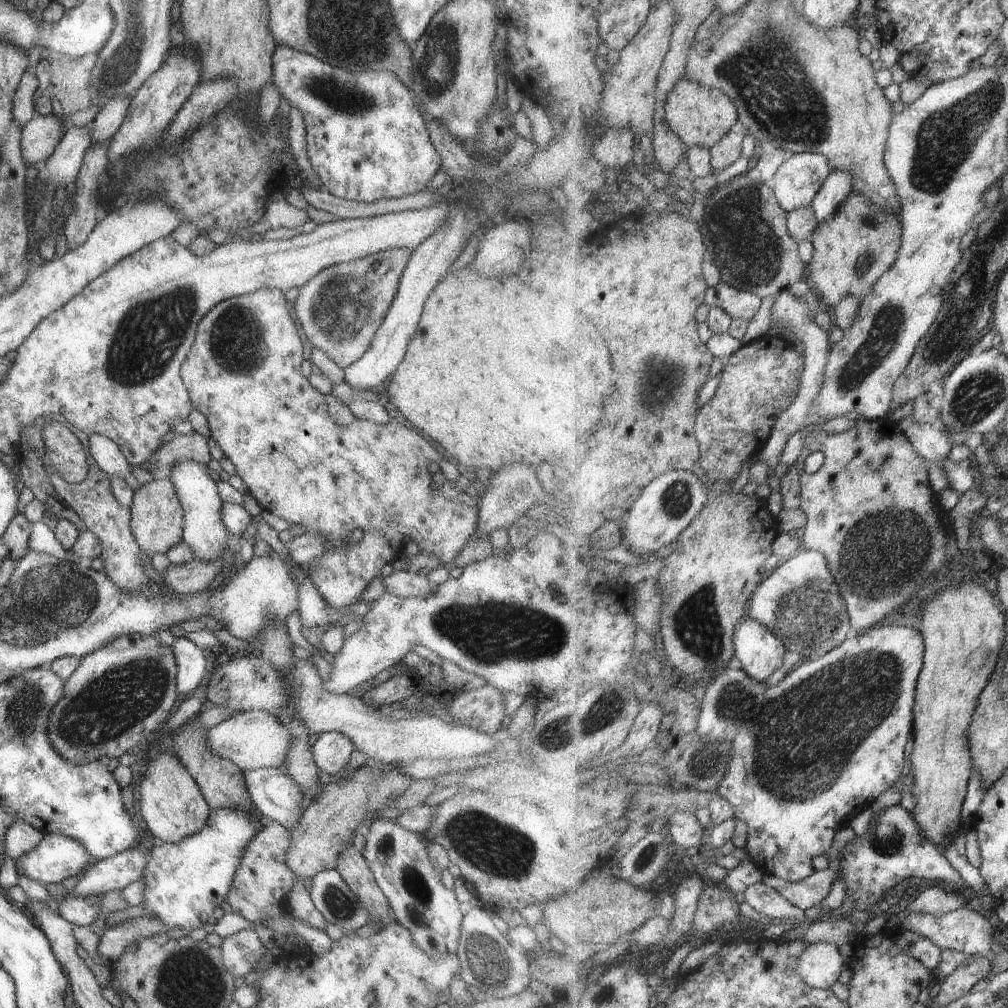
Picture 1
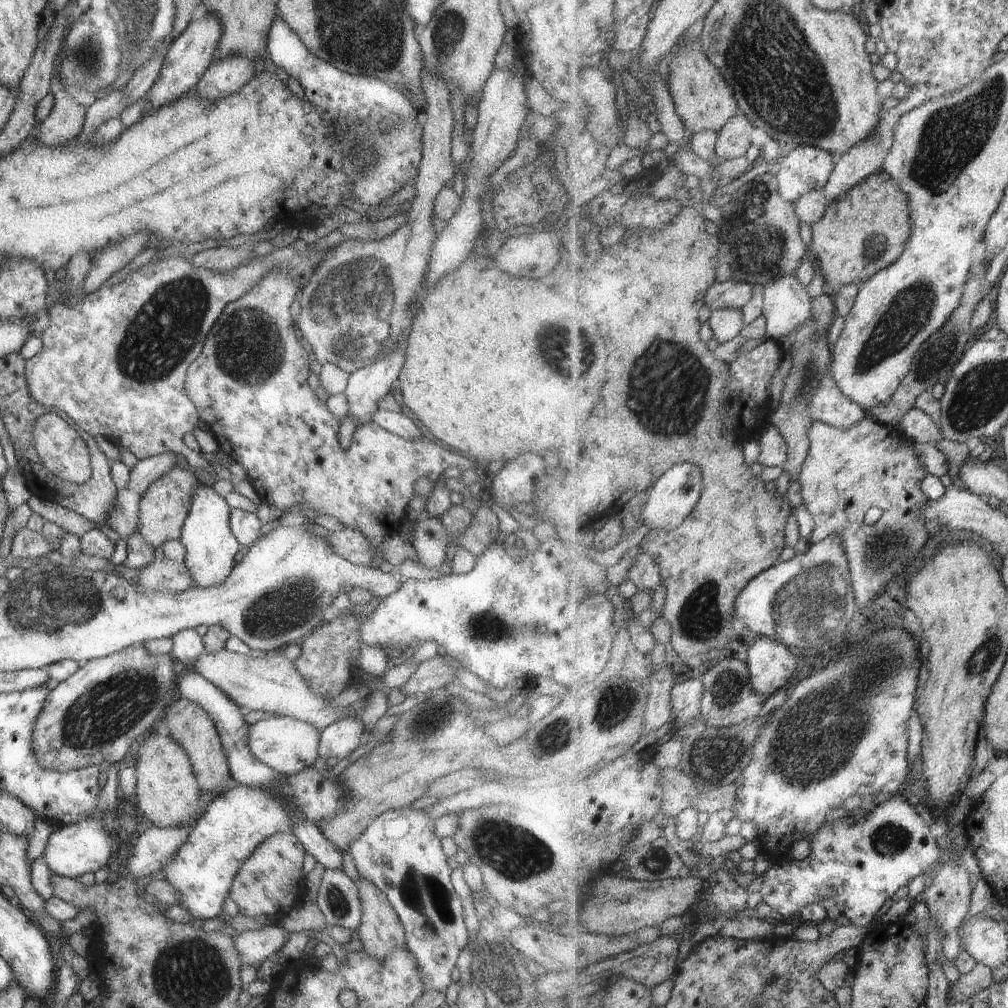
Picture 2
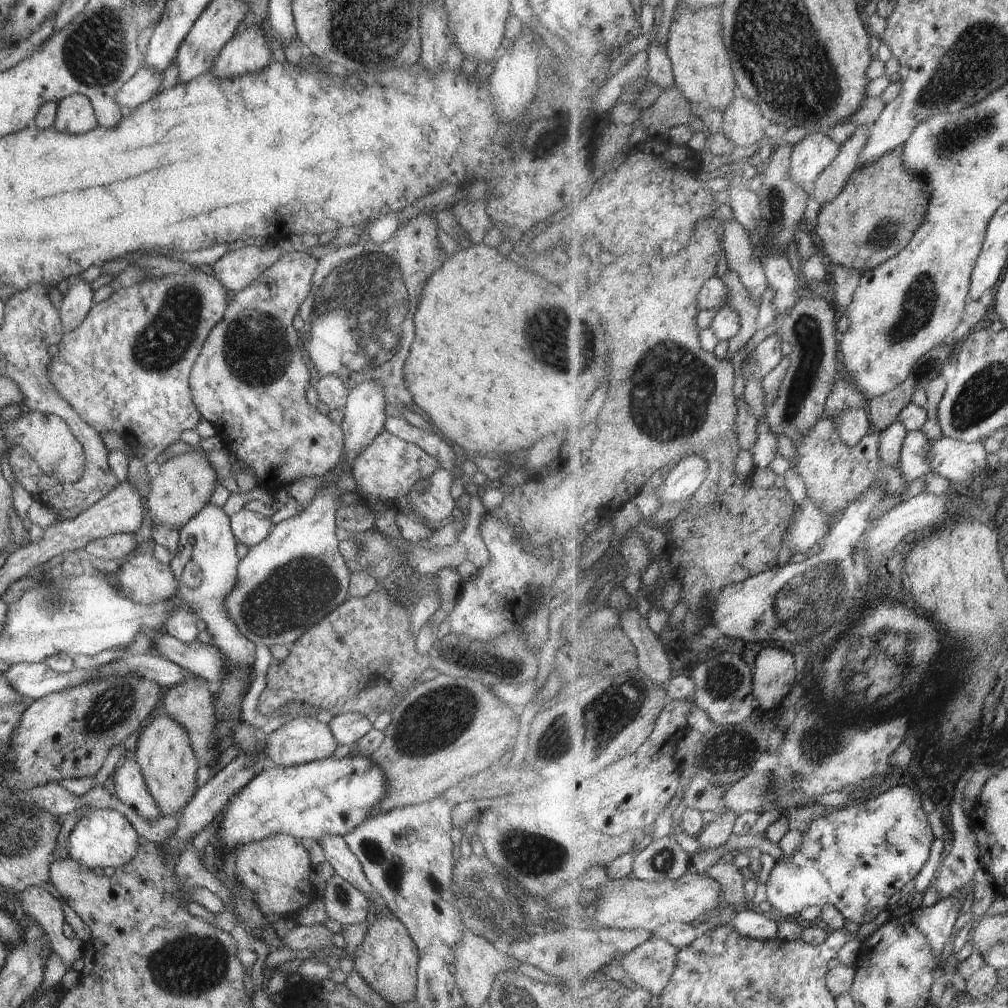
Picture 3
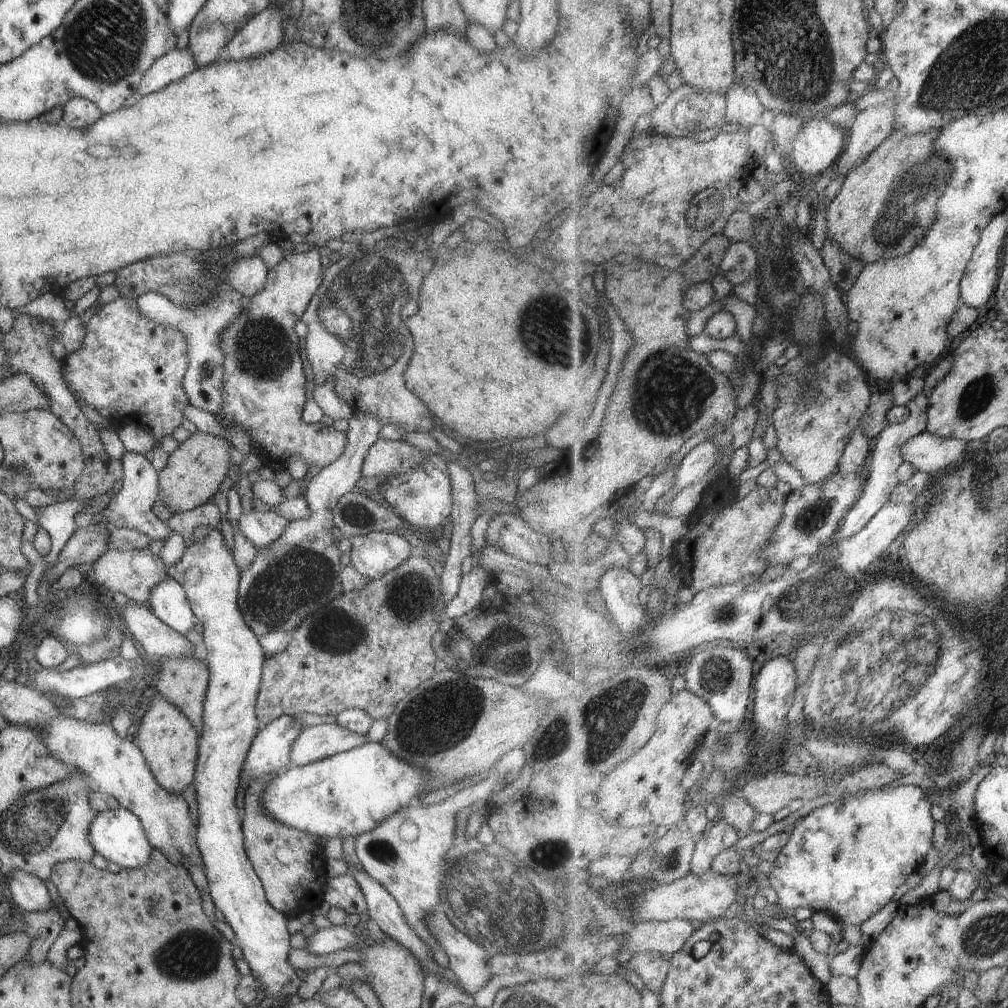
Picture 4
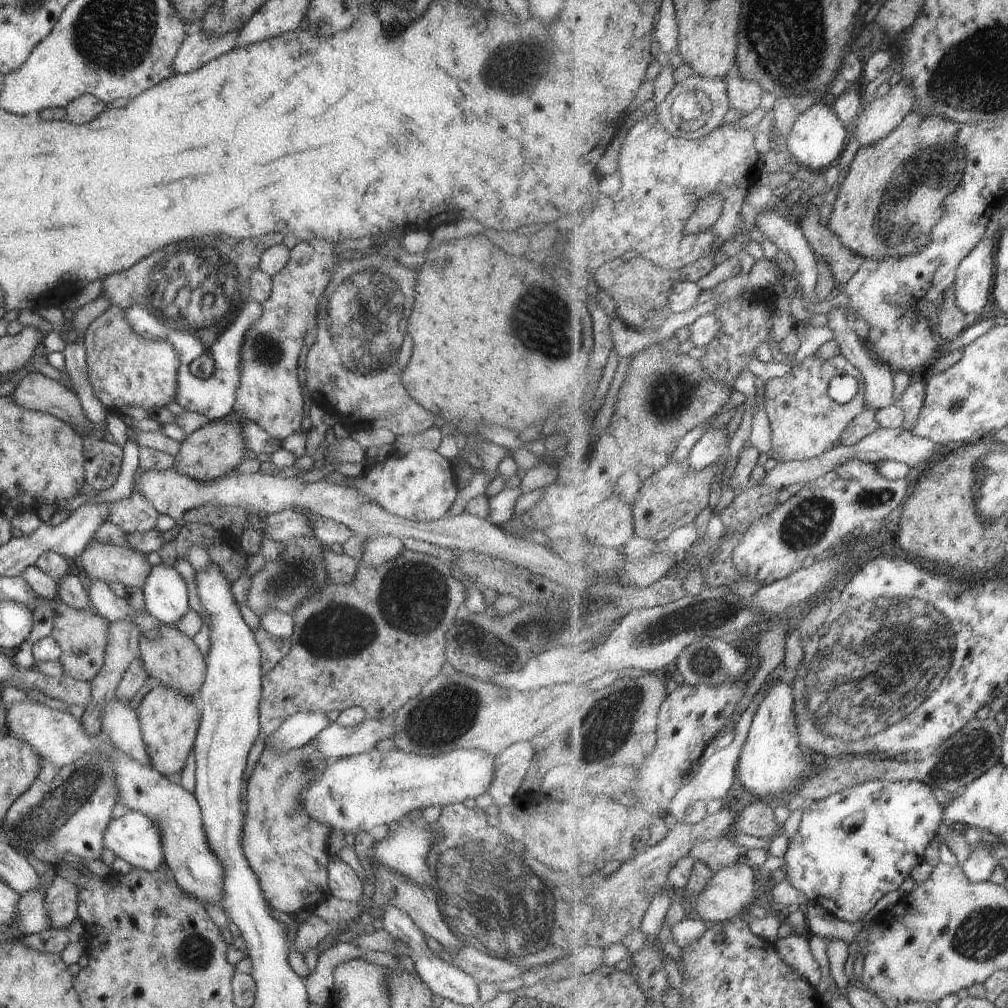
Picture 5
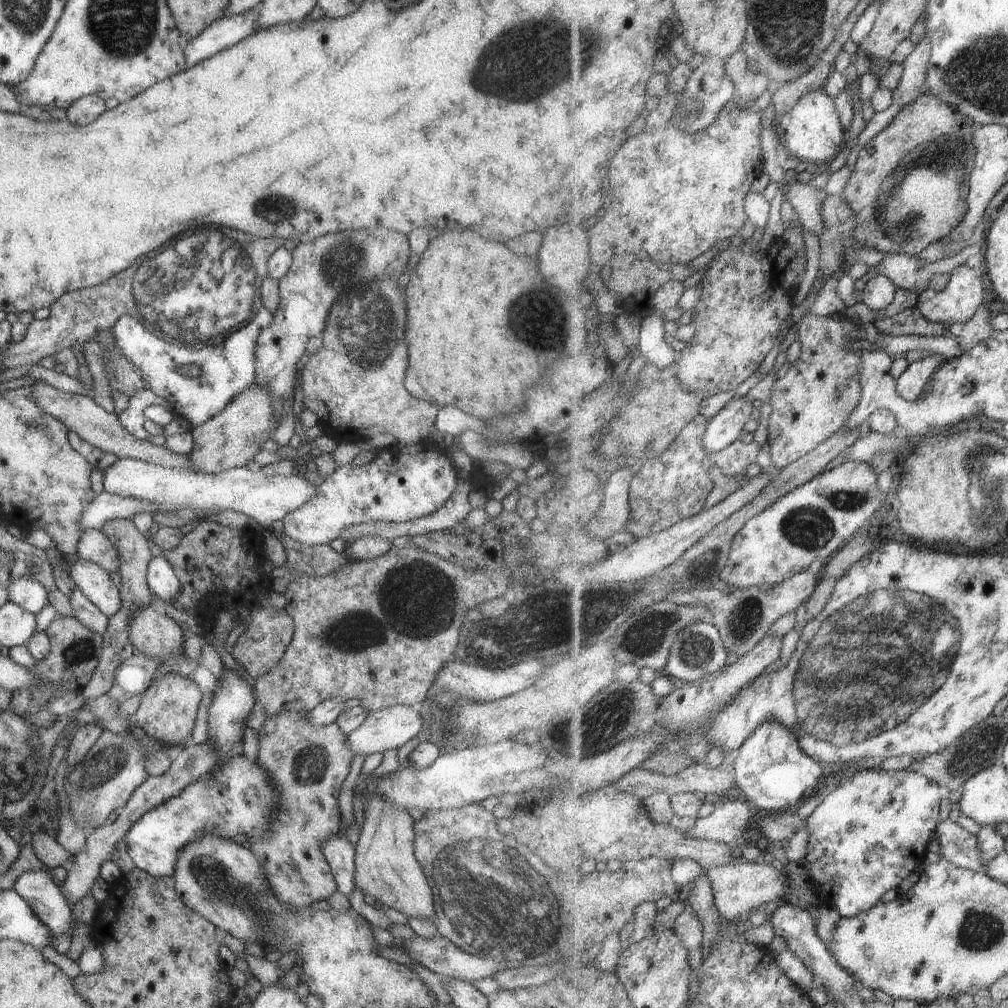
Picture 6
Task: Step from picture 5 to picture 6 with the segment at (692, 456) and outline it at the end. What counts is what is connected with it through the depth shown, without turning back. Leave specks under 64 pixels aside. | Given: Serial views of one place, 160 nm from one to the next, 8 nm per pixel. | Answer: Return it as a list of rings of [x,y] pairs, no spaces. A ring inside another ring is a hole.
[[[743,397],[730,400],[719,412],[711,418],[704,436],[705,448],[714,453],[739,441],[745,422],[756,417],[757,402],[751,402]]]

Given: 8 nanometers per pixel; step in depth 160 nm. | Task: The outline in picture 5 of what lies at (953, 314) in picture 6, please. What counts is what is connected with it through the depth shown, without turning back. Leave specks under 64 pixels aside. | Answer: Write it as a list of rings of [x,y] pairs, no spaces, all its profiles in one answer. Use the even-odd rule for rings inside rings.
[[[983,239],[959,265],[952,301],[967,314],[979,314],[991,300],[996,276],[996,246],[996,239]]]

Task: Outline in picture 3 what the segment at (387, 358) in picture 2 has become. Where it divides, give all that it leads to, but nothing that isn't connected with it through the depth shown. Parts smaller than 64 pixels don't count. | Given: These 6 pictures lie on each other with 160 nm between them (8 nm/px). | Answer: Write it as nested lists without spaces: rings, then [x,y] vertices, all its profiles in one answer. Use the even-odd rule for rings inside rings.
[[[368,379],[356,384],[348,390],[343,410],[340,425],[342,454],[345,454],[345,462],[350,467],[353,458],[383,429],[386,417],[381,388]]]

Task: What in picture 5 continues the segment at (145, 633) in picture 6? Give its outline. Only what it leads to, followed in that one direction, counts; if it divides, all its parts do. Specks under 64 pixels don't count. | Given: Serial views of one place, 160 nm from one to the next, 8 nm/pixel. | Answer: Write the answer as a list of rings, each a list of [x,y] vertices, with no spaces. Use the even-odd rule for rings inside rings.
[[[159,623],[156,629],[156,639],[138,634],[138,654],[147,676],[183,696],[193,698],[193,693],[202,685],[205,676],[206,662],[202,652],[192,637],[179,632],[173,625]]]

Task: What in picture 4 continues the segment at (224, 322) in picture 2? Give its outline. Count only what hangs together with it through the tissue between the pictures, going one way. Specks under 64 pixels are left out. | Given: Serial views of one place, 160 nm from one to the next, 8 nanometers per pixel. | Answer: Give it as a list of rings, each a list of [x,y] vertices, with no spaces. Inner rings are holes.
[[[317,249],[285,255],[273,268],[268,268],[263,288],[250,298],[246,309],[220,331],[218,341],[224,352],[224,373],[221,410],[217,410],[216,415],[245,430],[261,457],[284,461],[287,454],[295,454],[307,466],[319,469],[341,454],[345,433],[321,422],[305,424],[301,421],[306,401],[305,381],[293,326],[321,284],[324,264]],[[378,438],[365,454],[360,476],[377,477],[382,481],[387,480],[389,476],[407,474],[409,470],[413,470],[421,464],[423,455],[415,446],[407,444],[405,440]]]

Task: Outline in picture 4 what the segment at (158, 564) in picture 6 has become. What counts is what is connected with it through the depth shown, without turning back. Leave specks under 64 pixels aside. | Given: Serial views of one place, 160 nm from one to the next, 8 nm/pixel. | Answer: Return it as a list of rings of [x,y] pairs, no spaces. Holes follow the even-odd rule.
[[[169,577],[151,588],[147,607],[160,622],[174,632],[184,635],[193,627],[195,617],[185,592]]]

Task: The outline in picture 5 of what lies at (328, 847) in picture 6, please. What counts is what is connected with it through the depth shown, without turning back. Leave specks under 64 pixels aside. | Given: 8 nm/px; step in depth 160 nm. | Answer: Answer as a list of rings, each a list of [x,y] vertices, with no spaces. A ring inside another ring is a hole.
[[[328,855],[328,890],[329,894],[344,901],[361,901],[362,883],[355,872],[337,855]]]

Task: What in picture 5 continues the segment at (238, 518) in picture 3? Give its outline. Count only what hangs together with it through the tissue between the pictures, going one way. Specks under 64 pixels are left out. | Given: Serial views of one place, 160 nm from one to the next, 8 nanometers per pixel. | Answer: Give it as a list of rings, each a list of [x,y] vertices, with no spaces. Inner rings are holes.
[[[283,509],[278,513],[262,516],[265,529],[261,535],[268,532],[268,538],[286,543],[290,538],[312,536],[310,520],[305,513],[293,509]]]

